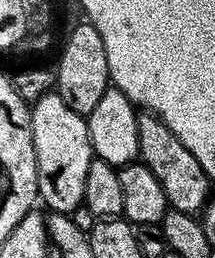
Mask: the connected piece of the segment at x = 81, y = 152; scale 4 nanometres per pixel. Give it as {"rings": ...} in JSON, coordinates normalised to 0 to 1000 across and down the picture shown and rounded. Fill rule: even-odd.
{"rings":[[[219,360],[177,399],[144,411],[149,535],[167,589],[167,740],[191,783],[228,795],[242,826],[335,829],[391,791],[400,663],[437,605],[409,477],[395,442],[326,430],[279,364]]]}

